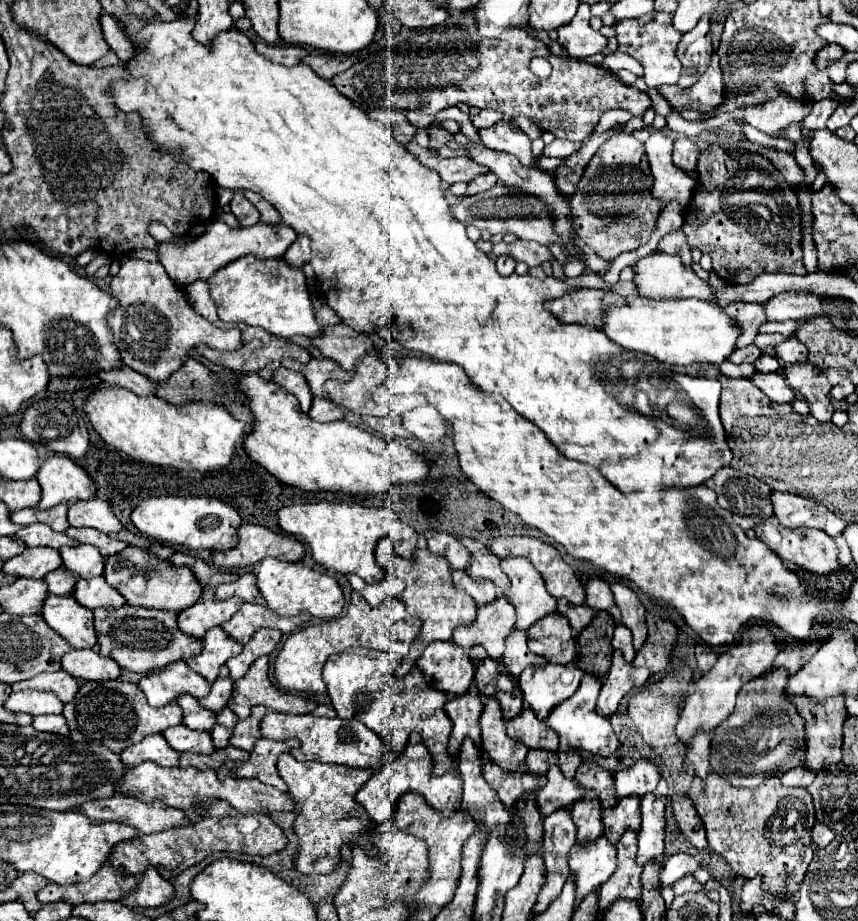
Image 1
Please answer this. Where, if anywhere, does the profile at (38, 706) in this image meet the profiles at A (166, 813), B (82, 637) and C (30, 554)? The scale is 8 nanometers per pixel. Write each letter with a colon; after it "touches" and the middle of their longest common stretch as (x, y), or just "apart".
A: apart
B: apart
C: apart

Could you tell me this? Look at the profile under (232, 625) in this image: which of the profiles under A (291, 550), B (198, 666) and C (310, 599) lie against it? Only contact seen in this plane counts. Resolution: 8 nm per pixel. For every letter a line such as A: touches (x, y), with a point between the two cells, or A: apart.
A: apart
B: touches (231, 637)
C: touches (288, 615)

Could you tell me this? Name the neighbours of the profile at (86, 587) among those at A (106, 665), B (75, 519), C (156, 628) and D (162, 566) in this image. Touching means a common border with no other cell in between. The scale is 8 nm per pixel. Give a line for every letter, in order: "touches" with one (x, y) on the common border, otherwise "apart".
A: apart
B: apart
C: touches (110, 607)
D: touches (114, 588)

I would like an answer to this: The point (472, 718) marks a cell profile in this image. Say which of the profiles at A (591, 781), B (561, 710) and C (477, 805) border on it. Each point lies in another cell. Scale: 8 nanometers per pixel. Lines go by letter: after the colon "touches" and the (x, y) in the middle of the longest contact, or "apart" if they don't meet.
A: apart
B: apart
C: touches (471, 741)

